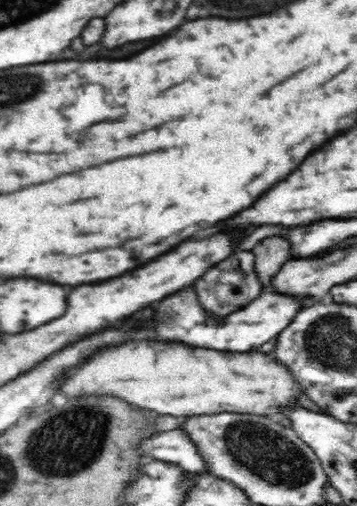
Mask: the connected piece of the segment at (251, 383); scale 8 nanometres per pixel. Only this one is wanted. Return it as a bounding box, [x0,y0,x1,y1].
[60,341,298,415]

